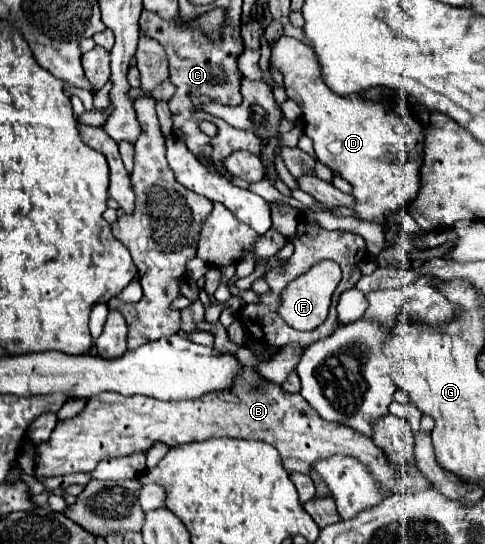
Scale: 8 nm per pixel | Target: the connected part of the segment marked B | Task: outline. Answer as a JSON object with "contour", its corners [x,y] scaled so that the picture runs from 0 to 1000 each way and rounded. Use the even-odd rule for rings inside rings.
{"contour":[[[511,673],[503,676],[503,688],[487,699],[487,706],[478,713],[429,721],[404,735],[375,735],[375,739],[346,735],[346,739],[338,739],[338,735],[318,735],[309,728],[243,728],[243,724],[202,724],[202,728],[186,732],[165,761],[157,761],[153,768],[124,772],[115,779],[115,787],[107,790],[103,805],[95,813],[74,816],[70,875],[74,879],[103,879],[103,875],[128,875],[128,871],[153,871],[153,868],[190,868],[214,838],[260,838],[260,835],[272,835],[280,827],[305,827],[322,809],[334,809],[346,820],[367,820],[367,816],[416,813],[416,809],[433,809],[433,805],[515,805],[515,809],[536,809],[536,813],[561,816],[577,831],[581,853],[594,868],[627,868],[627,871],[643,875],[643,882],[652,886],[652,897],[656,897],[652,912],[680,912],[680,904],[676,904],[672,890],[647,871],[643,853],[652,846],[676,842],[685,835],[734,838],[738,846],[746,846],[763,860],[767,875],[804,904],[849,908],[849,904],[878,901],[887,893],[887,886],[870,871],[854,875],[849,868],[841,868],[833,875],[821,875],[812,868],[808,853],[800,849],[796,835],[763,805],[705,783],[705,779],[664,772],[660,765],[647,761],[647,754],[631,743],[631,735],[623,735],[619,724],[586,721],[577,710],[540,699],[524,684],[524,676],[511,676]]]}

